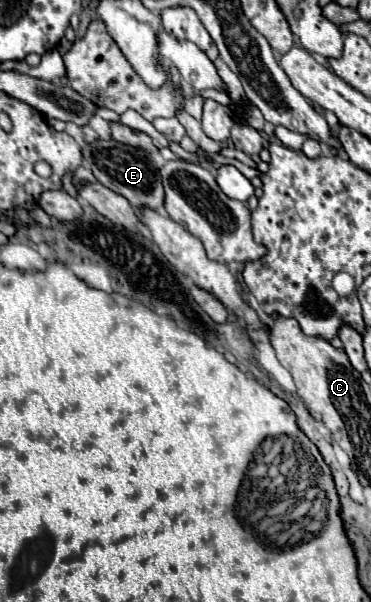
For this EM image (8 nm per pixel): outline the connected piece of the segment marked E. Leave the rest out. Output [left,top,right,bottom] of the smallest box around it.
[82,140,164,210]

